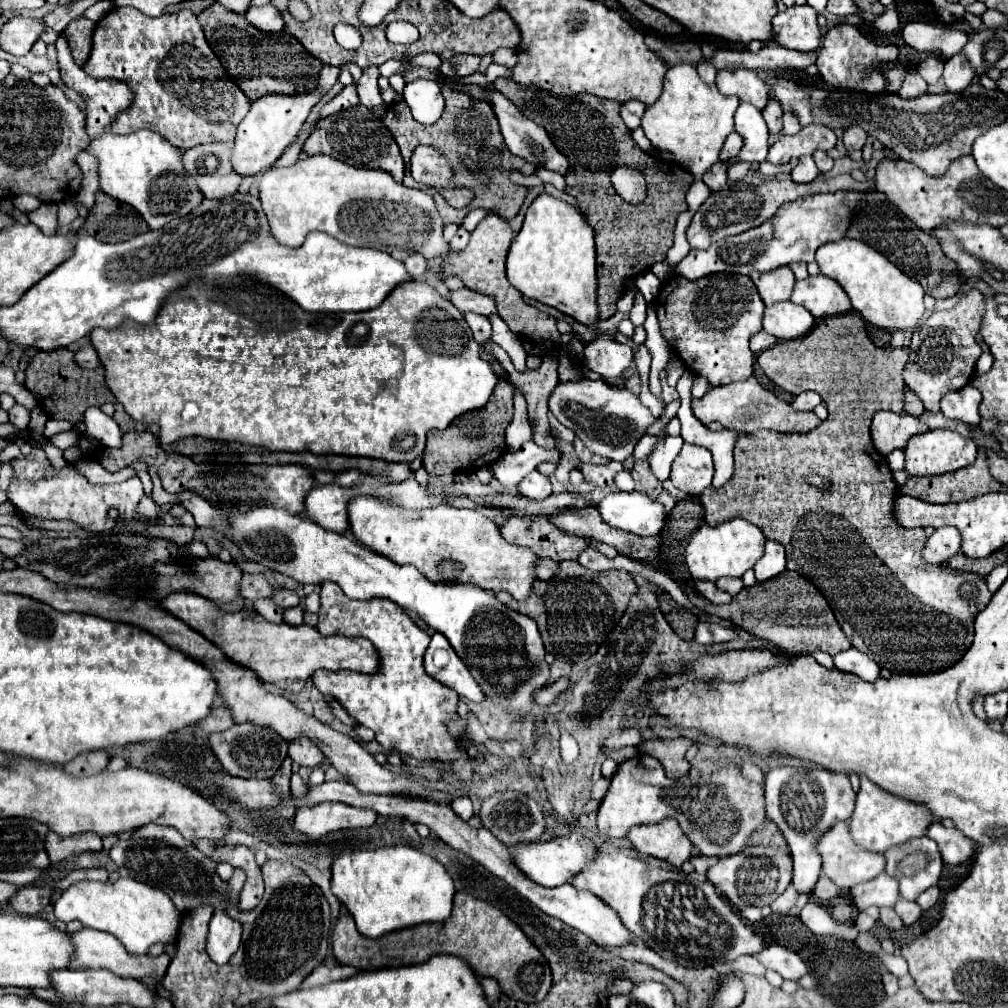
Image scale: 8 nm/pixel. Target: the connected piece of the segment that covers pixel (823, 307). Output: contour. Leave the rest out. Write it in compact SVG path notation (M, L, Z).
M824 274L796 280L790 300L808 308L816 318L846 314L852 308L842 286Z

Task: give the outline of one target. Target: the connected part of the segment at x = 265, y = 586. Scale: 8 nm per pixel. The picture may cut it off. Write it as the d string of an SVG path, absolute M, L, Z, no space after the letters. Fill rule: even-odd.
M244 574L240 584L240 594L248 600L260 600L260 598L272 598L274 584L264 574Z

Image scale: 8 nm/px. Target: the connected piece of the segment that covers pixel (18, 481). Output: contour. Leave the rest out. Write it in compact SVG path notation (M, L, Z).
M34 446L28 456L20 456L12 462L14 466L14 480L8 490L8 500L22 512L40 516L42 520L74 520L84 530L102 532L114 530L116 520L140 518L134 508L142 498L142 482L140 478L130 478L122 484L110 486L92 486L82 474L74 470L74 466L66 466L62 472L56 472L44 450Z

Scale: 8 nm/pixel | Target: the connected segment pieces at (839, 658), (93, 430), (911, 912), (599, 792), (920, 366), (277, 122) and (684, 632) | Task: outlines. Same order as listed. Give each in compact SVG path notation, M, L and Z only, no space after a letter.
M850 648L850 650L844 650L844 652L836 654L834 656L834 666L842 672L856 674L862 680L868 680L868 682L874 682L880 676L880 666L856 648Z
M90 406L84 412L84 426L86 426L84 434L90 438L96 438L102 446L108 446L108 448L120 446L122 432L120 432L118 424L112 420L112 416L106 416L100 408Z
M900 898L900 900L896 902L894 910L896 910L896 914L902 918L902 922L904 922L906 926L912 924L912 922L916 922L916 920L920 918L920 906L918 906L916 902L906 900L906 898Z
M600 778L598 781L596 781L592 787L591 790L591 797L595 800L601 801L610 785L610 780L607 778Z
M970 290L952 310L934 312L914 332L910 340L910 360L904 366L902 376L906 386L924 402L924 408L928 412L940 412L940 400L948 392L956 392L970 382L976 360L982 354L982 348L974 338L980 332L984 312L984 296L978 290Z
M324 66L320 72L320 86L316 88L316 92L302 94L302 96L268 94L268 96L260 98L256 104L252 104L246 118L238 124L238 132L234 138L234 148L232 148L234 172L238 176L246 178L246 176L258 176L260 172L274 166L274 162L280 158L280 154L292 144L292 140L300 132L312 106L320 100L320 90L326 92L328 88L332 88L332 84L338 80L338 76L340 76L338 66Z
M662 592L662 594L658 596L658 600L660 600L660 610L662 610L664 618L668 620L668 624L672 626L672 630L674 630L678 636L682 636L684 640L692 640L692 638L694 638L696 624L698 624L698 618L696 618L690 610L682 608L680 604L676 604L676 602L670 598L668 592Z

